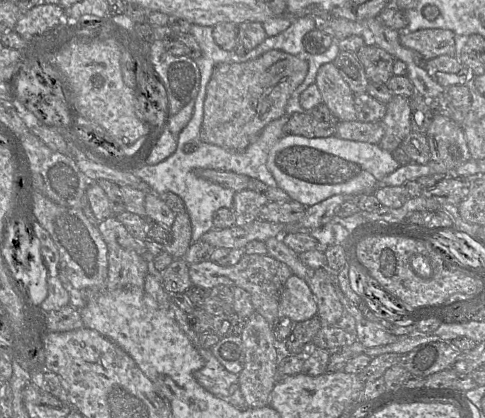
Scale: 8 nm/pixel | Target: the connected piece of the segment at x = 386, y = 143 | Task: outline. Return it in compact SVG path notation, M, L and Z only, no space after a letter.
M393 96L386 104L386 115L382 121L385 125L385 134L378 145L392 153L412 131L410 98Z

